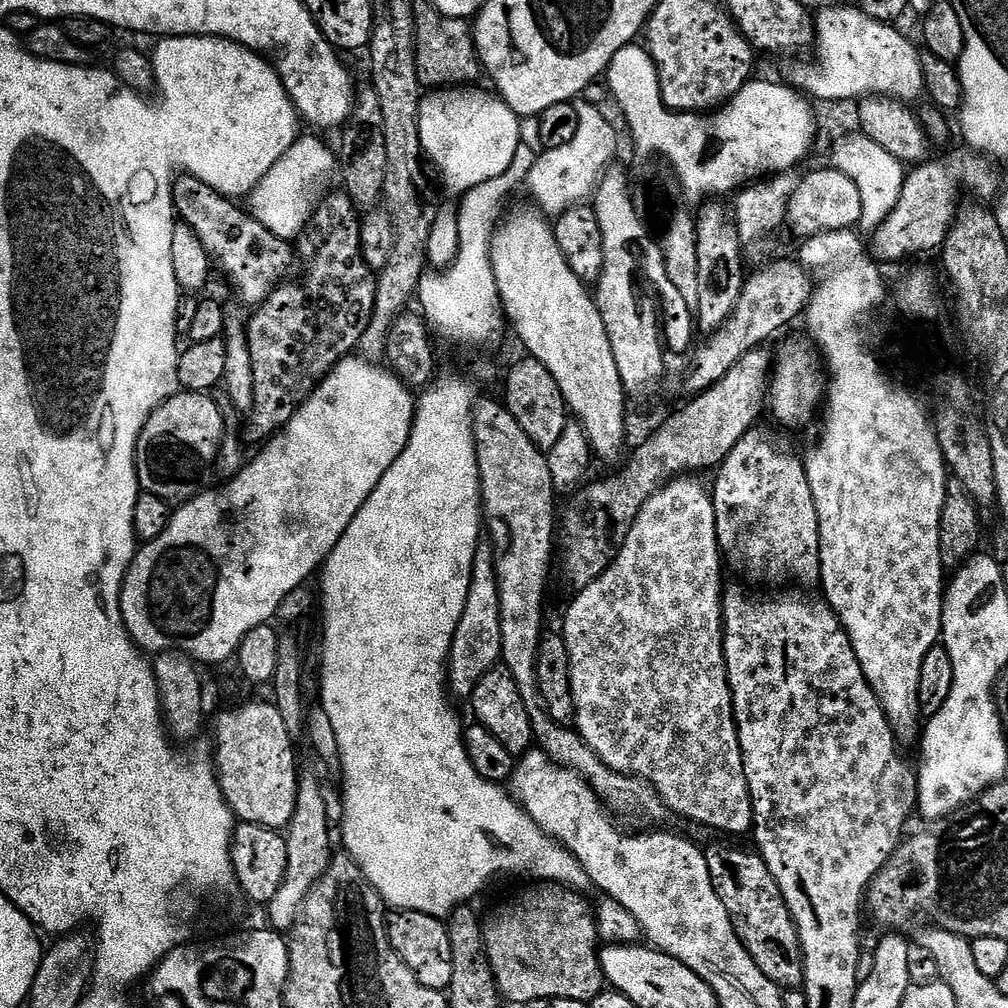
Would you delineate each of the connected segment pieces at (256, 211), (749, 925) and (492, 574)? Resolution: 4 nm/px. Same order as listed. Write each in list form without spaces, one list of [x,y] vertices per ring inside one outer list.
[[[301,135],[292,143],[290,150],[286,150],[286,154],[282,154],[280,161],[252,189],[250,193],[251,215],[255,216],[262,226],[266,226],[266,230],[270,230],[280,239],[289,242],[295,241],[295,236],[303,228],[305,231],[306,228],[306,220],[304,224],[304,191],[307,190],[308,183],[318,179],[323,172],[330,171],[335,164],[335,154],[318,137]]]
[[[709,847],[706,855],[716,893],[739,925],[740,938],[762,974],[769,976],[781,989],[799,989],[804,983],[804,950],[800,946],[800,932],[764,859],[758,854],[752,853],[751,856],[748,852],[735,852],[732,848],[719,852]]]
[[[488,542],[481,543],[476,551],[476,565],[472,568],[472,581],[466,598],[458,630],[452,639],[448,655],[448,684],[451,691],[464,698],[471,697],[478,682],[502,660],[502,622],[500,621],[500,582],[498,564],[492,560],[492,548]]]

